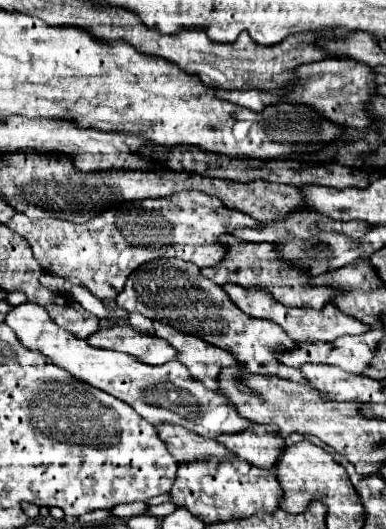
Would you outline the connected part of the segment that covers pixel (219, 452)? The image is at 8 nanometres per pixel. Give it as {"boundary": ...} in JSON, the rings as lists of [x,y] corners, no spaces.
{"boundary":[[[156,425],[160,439],[178,463],[186,461],[232,461],[236,455],[214,439],[190,433],[180,425]]]}

